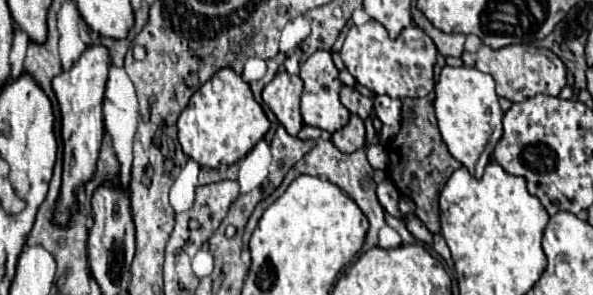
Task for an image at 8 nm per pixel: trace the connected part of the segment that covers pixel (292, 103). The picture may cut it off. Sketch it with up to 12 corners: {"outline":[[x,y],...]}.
{"outline":[[287,72],[263,88],[263,102],[297,136],[301,78]]}

